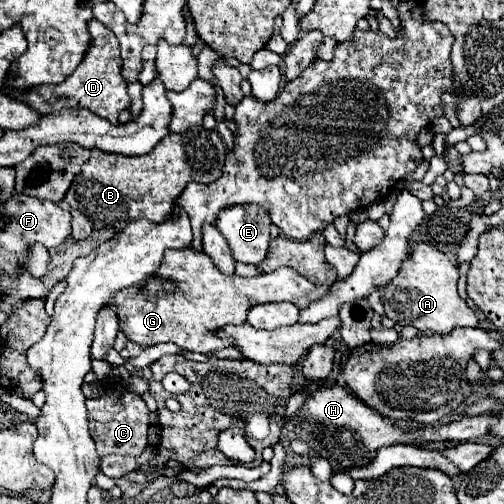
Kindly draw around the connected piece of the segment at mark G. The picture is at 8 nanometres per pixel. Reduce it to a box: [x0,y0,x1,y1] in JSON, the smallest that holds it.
[114,248,328,354]

